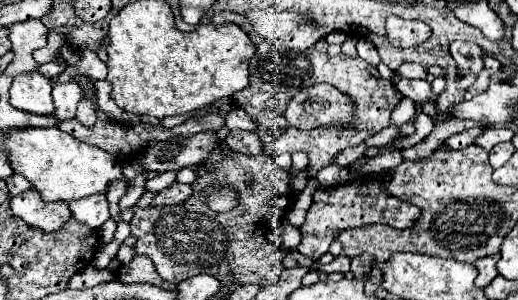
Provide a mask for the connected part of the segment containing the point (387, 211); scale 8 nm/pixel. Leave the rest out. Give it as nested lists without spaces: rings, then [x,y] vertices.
[[[361,176],[357,180],[349,180],[343,186],[329,186],[329,188],[319,188],[313,194],[313,204],[307,212],[305,224],[299,228],[301,230],[301,244],[299,252],[313,262],[317,262],[329,250],[333,238],[345,230],[345,228],[355,228],[371,222],[381,222],[399,230],[407,230],[413,226],[413,222],[421,216],[419,206],[401,202],[395,196],[389,196],[385,192],[385,182],[379,176]]]

